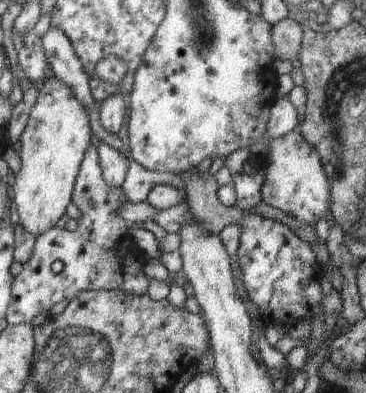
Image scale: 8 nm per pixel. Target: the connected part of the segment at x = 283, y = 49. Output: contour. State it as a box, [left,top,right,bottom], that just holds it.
[272,18,304,59]

